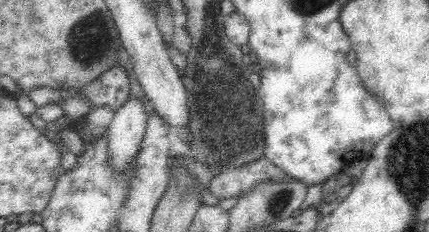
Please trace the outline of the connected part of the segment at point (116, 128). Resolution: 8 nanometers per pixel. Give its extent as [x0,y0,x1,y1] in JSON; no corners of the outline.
[107,96,148,172]

